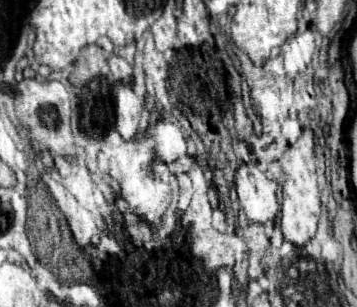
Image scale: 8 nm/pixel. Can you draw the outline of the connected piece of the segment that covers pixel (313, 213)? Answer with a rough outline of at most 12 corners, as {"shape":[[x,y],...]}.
{"shape":[[313,131],[279,161],[281,229],[303,247],[321,211]]}

